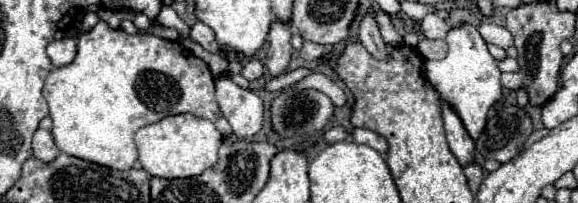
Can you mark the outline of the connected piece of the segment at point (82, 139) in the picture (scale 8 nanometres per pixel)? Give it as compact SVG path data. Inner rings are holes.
M103 20L93 30L79 34L77 56L71 64L49 72L43 86L43 96L49 104L49 116L53 120L51 134L57 148L69 156L115 170L129 170L135 166L137 148L133 136L139 128L183 112L207 118L211 122L221 116L215 100L215 78L201 58L189 54L179 42L157 38L151 32L127 34L123 30L113 30Z

